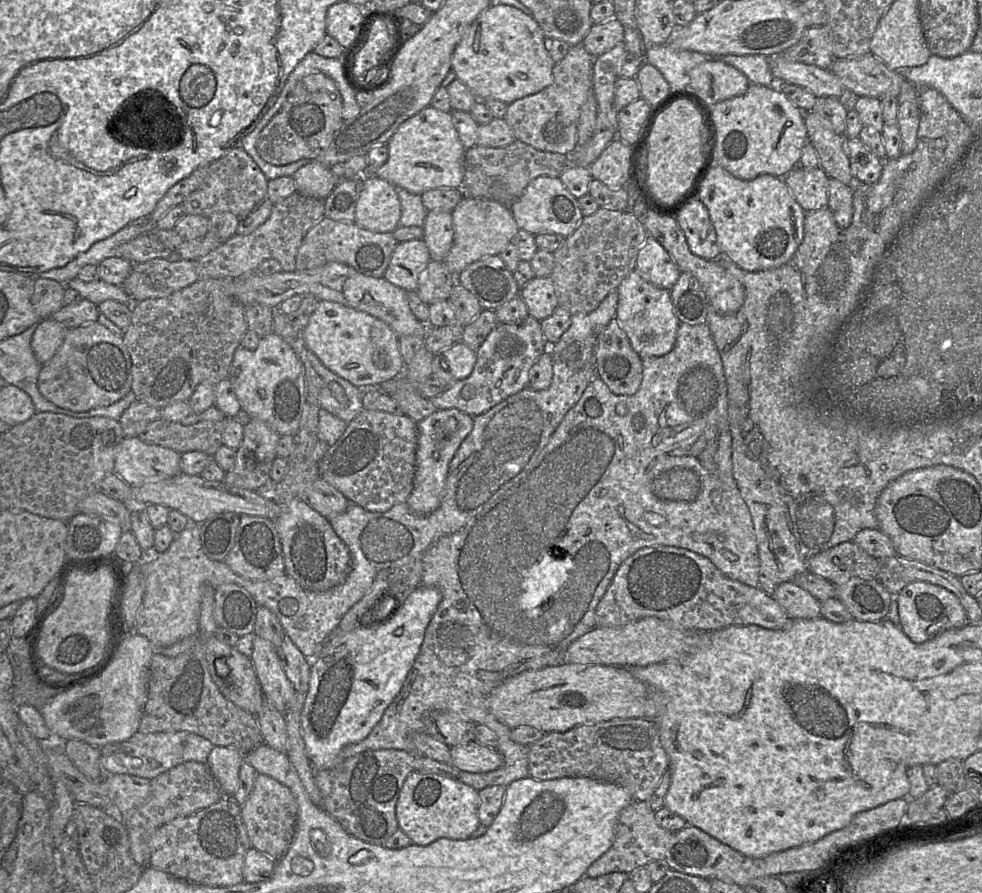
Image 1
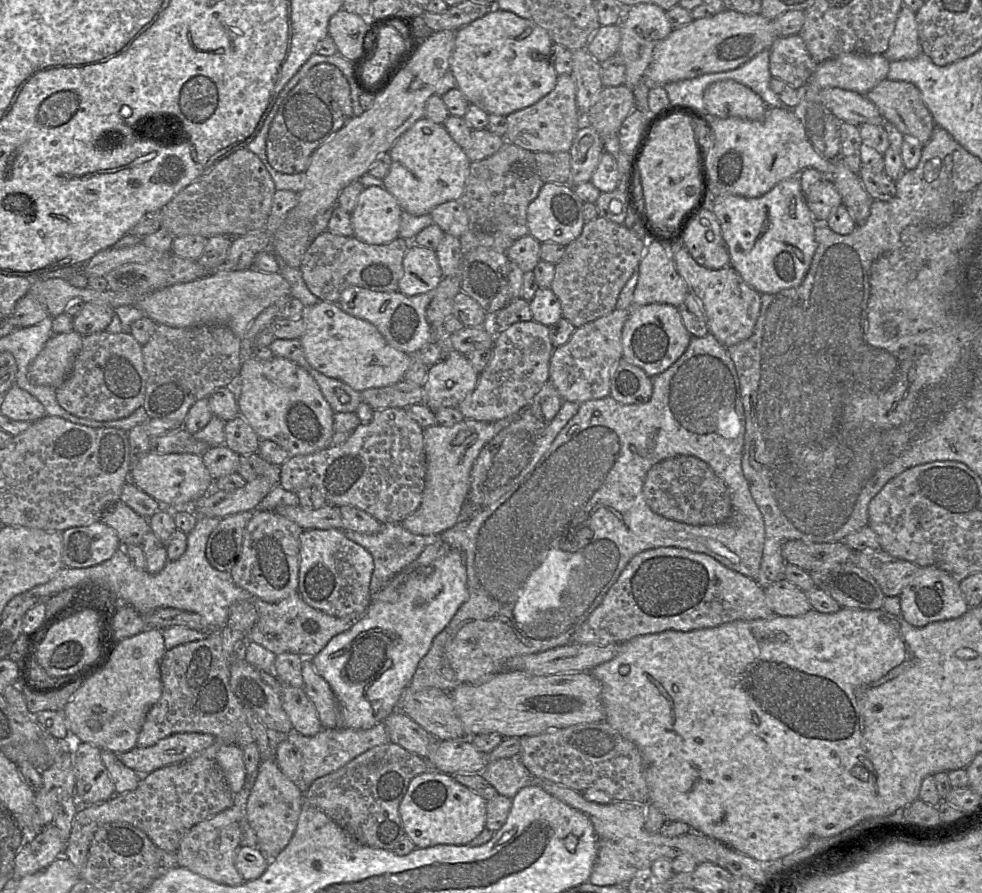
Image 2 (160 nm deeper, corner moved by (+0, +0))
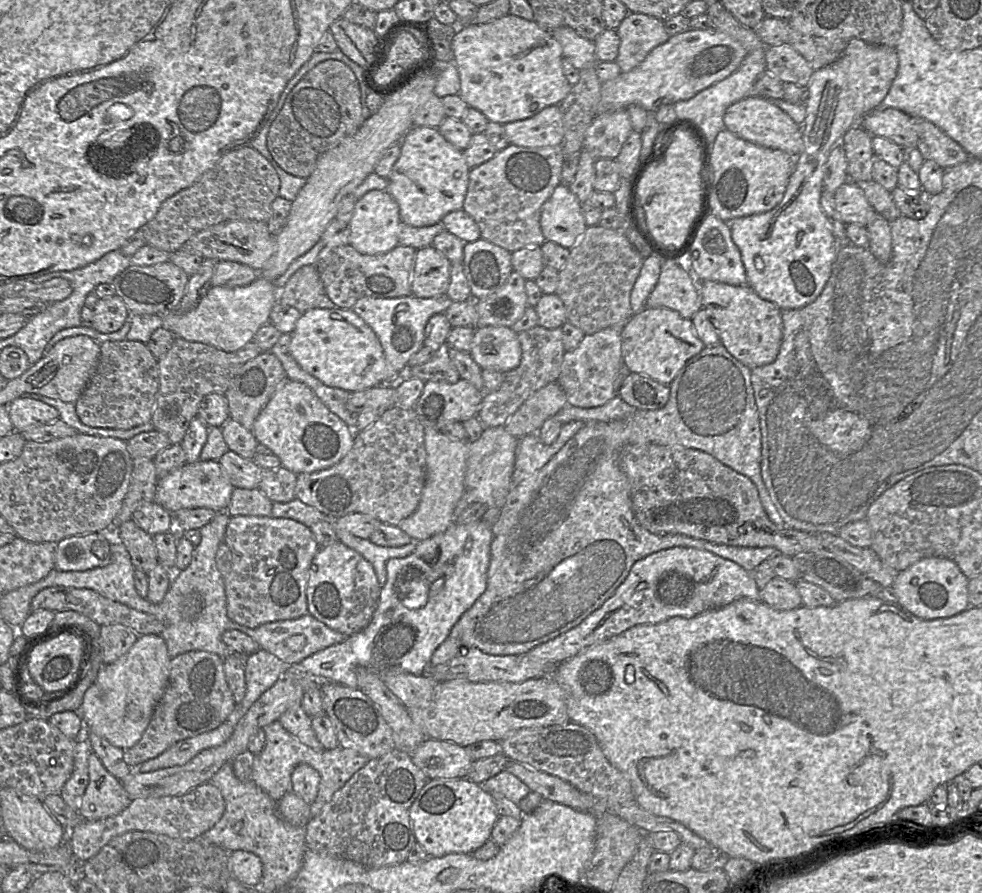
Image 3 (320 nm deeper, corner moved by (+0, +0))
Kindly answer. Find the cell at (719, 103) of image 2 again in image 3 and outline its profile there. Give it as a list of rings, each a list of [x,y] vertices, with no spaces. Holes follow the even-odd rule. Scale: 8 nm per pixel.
[[[748,96],[730,105],[723,117],[725,128],[738,137],[759,146],[779,149],[794,157],[803,150],[802,125],[761,96]]]

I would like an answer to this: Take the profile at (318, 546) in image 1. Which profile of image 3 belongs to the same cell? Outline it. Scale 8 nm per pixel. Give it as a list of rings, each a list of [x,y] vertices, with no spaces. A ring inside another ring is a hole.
[[[336,541],[319,547],[312,560],[306,588],[308,613],[348,637],[370,623],[380,591],[381,585],[372,564],[352,548]]]

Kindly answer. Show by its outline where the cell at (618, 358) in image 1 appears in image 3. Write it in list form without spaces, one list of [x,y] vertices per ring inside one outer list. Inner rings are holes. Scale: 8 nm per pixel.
[[[627,372],[618,395],[629,405],[642,410],[663,408],[670,397],[670,387],[647,375]]]

